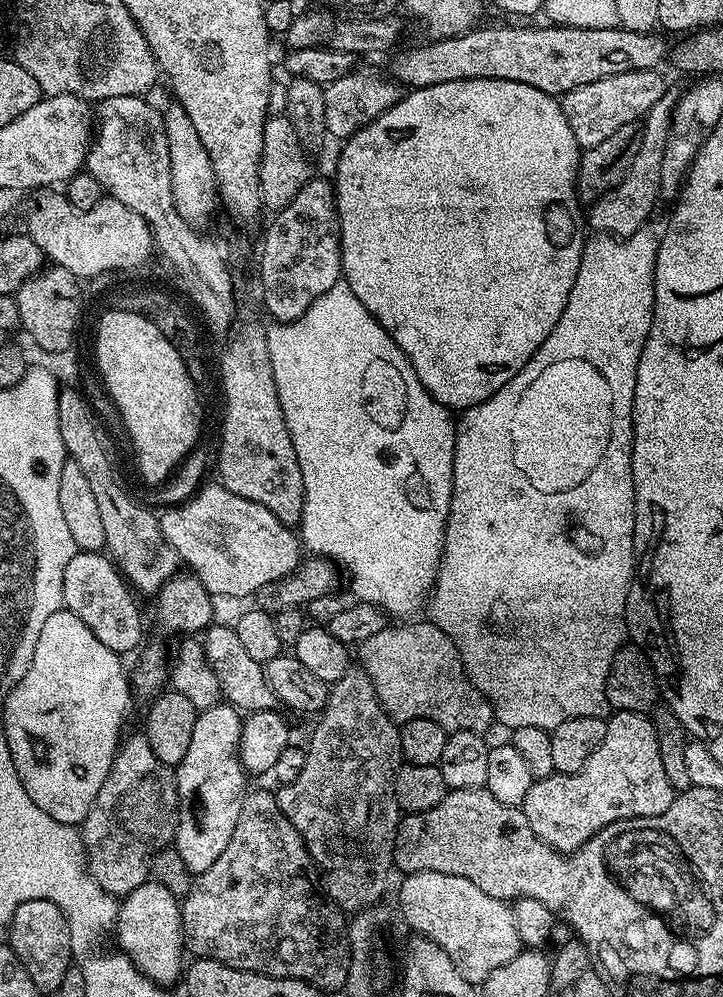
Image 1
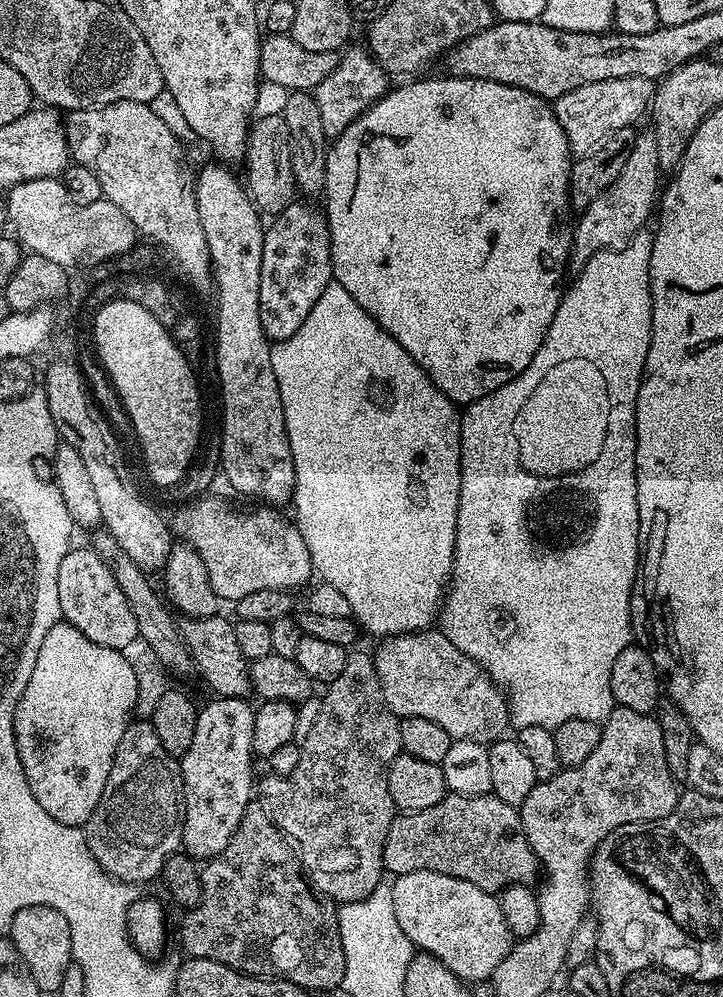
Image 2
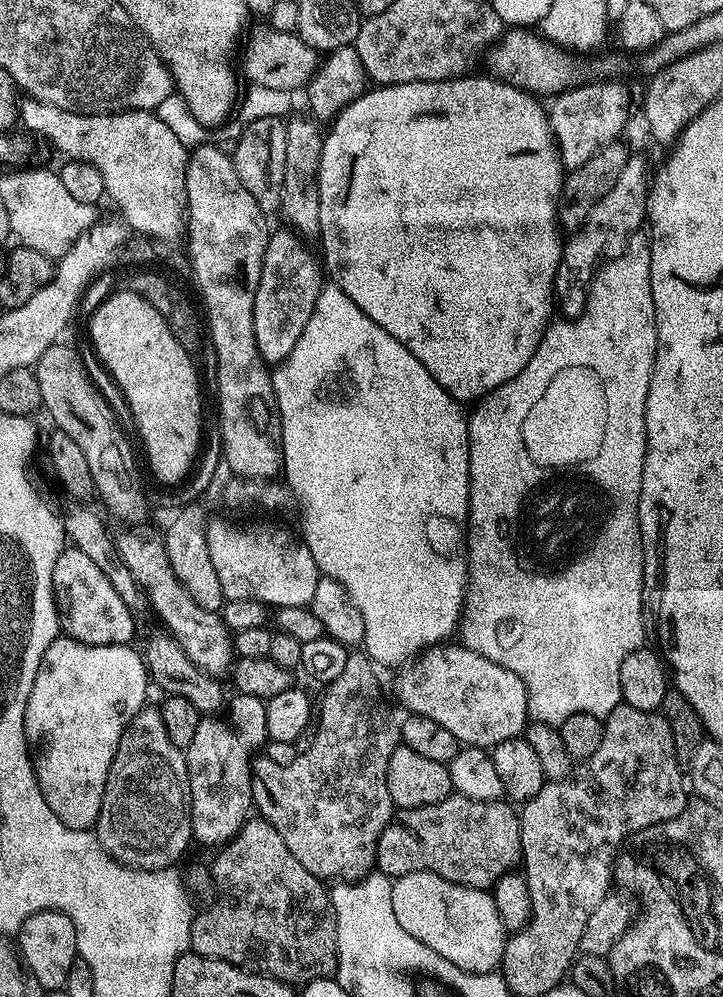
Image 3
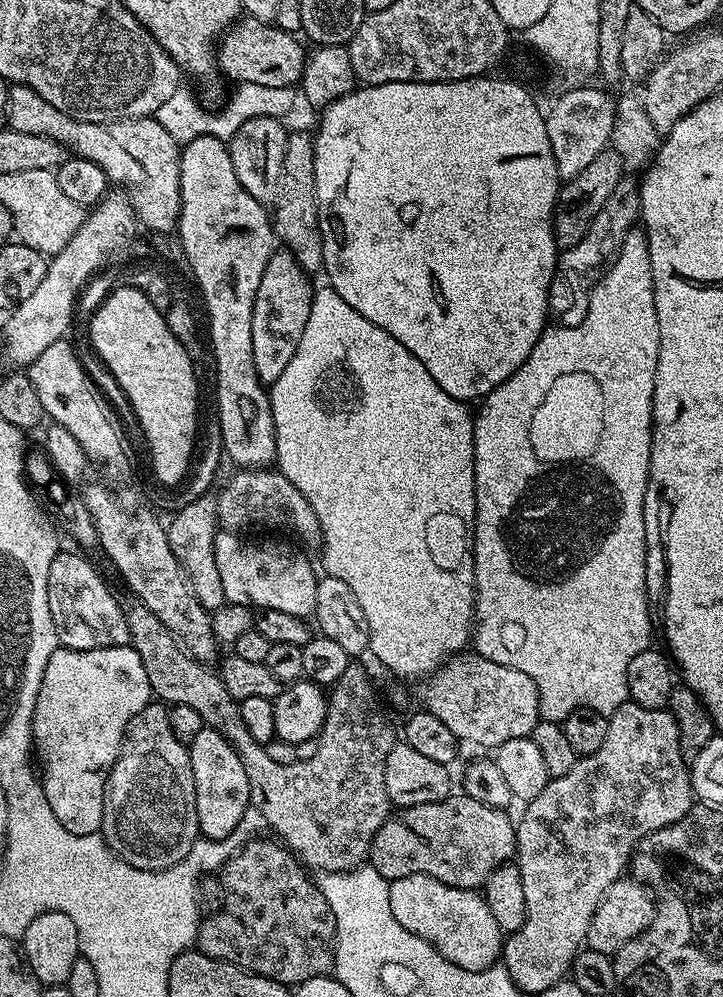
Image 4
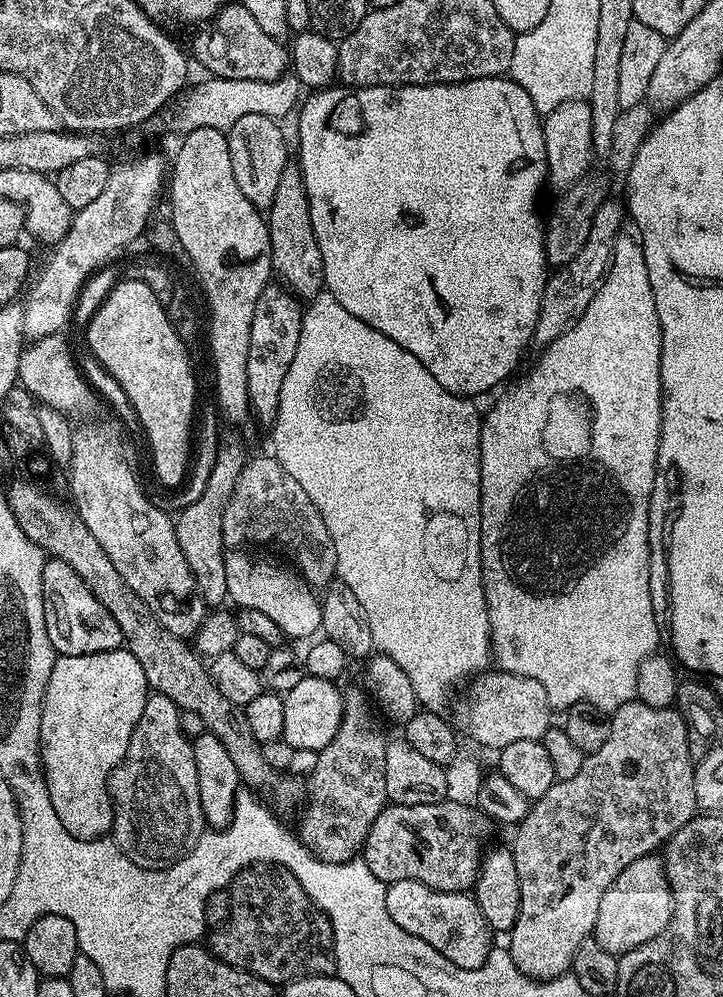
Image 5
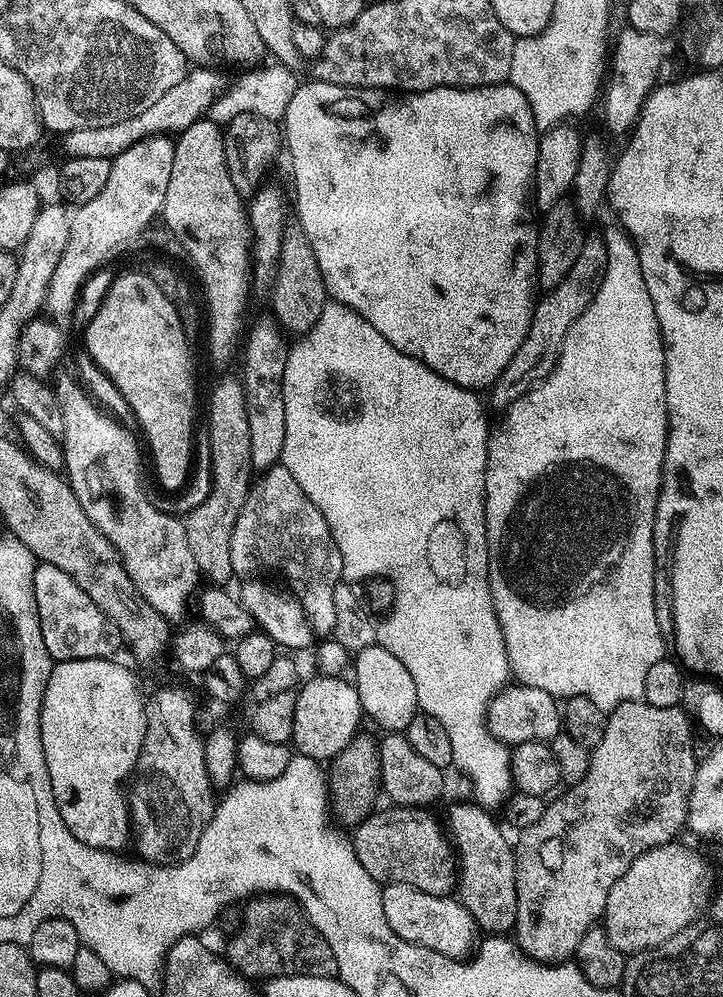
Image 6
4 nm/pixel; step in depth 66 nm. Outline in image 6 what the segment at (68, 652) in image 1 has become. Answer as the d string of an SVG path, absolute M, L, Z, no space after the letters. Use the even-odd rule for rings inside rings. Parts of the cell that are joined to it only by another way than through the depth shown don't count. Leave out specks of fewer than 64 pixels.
M86 658L53 663L40 707L42 754L46 754L46 770L50 774L58 814L62 814L62 822L66 822L78 842L101 850L120 850L124 843L129 843L128 802L120 783L131 777L146 734L145 693L140 693L135 674L118 661L116 658Z

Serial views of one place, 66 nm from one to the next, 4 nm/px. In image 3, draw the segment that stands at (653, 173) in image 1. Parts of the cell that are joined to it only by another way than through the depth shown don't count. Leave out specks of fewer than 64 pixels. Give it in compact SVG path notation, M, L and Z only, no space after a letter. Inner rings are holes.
M636 154L629 155L626 166L622 166L622 174L618 174L618 182L609 190L599 202L590 210L590 214L584 219L584 225L572 236L563 241L564 259L562 267L556 275L555 299L565 317L575 318L584 310L584 303L588 300L588 288L592 284L593 275L597 267L607 261L621 256L628 248L628 240L635 232L641 231L645 227L648 214L648 189L650 187L650 171L648 164L642 157Z

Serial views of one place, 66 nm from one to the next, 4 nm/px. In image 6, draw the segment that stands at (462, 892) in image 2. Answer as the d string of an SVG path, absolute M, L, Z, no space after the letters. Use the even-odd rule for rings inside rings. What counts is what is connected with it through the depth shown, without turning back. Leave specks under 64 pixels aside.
M386 884L382 888L382 910L386 913L386 922L390 922L390 930L394 930L398 938L406 938L406 942L426 946L426 950L434 950L452 960L467 957L478 940L475 918L459 899L451 895L426 894L409 884Z

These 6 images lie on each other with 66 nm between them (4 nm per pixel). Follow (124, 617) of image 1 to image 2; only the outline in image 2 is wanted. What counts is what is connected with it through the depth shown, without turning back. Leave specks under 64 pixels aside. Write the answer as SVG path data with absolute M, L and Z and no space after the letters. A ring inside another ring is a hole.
M73 546L66 558L62 558L62 566L58 566L58 606L63 623L82 630L82 634L86 634L90 642L98 642L98 646L128 650L132 643L137 643L138 622L134 622L130 602L126 602L122 586L114 582L110 566L106 566L91 547Z

